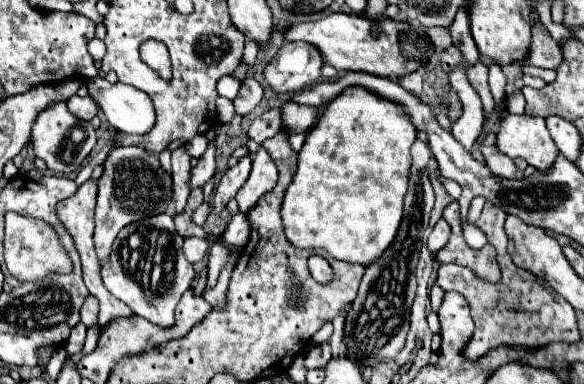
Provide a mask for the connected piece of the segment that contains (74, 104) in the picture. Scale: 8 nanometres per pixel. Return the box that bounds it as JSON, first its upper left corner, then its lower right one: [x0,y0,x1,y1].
[67,96,97,120]

